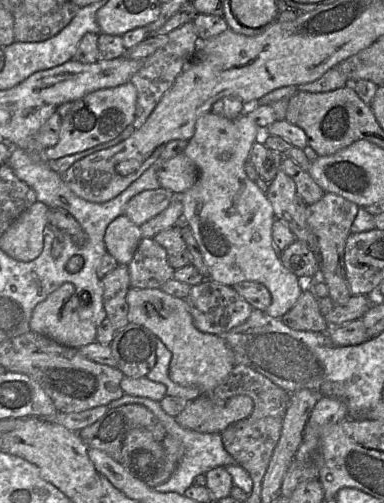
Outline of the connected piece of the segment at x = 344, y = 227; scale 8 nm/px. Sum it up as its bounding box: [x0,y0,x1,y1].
[307,193,359,305]

